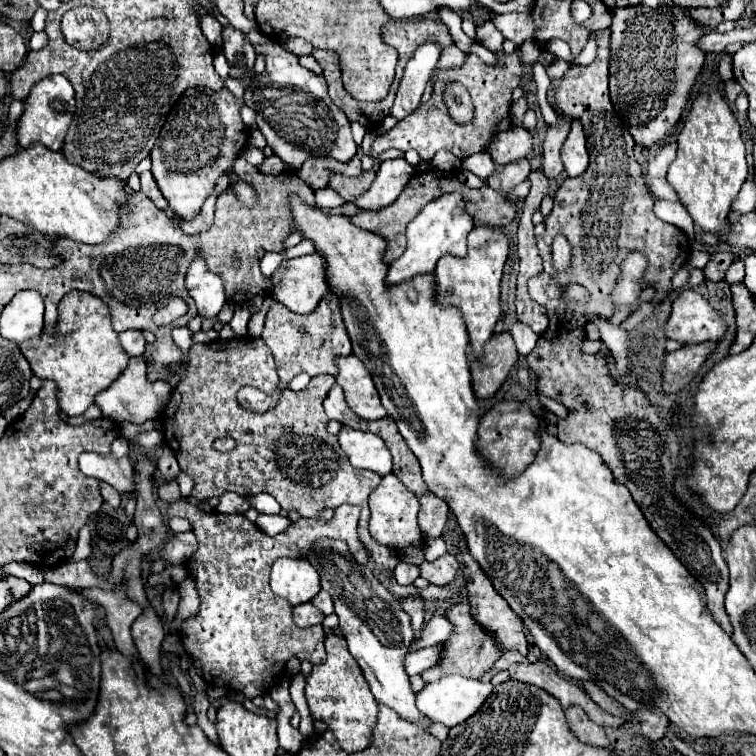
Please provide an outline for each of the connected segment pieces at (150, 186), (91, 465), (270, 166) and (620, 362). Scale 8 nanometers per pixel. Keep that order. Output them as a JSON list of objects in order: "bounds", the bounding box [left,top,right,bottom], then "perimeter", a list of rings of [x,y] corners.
[{"bounds":[141,171,169,211],"perimeter":[[[151,171],[141,173],[141,191],[143,191],[161,211],[165,211],[165,209],[169,207],[167,201],[165,201],[165,197],[159,193],[159,187],[157,187],[157,183],[155,183],[155,179],[153,179],[153,175],[151,175]]]},{"bounds":[79,453,133,493],"perimeter":[[[81,453],[79,455],[79,469],[87,477],[97,477],[109,485],[113,485],[119,493],[133,493],[133,465],[129,455],[117,459],[113,453]]]},{"bounds":[257,155,287,175],"perimeter":[[[271,155],[271,157],[267,157],[261,165],[257,165],[257,169],[261,171],[261,173],[271,173],[271,175],[279,175],[279,173],[283,173],[283,171],[287,171],[287,165],[283,165],[283,161],[279,161],[279,157],[275,157],[275,155]]]},{"bounds":[589,317,631,377],"perimeter":[[[589,317],[589,321],[595,321],[599,331],[601,331],[601,341],[609,347],[611,355],[615,357],[615,363],[617,363],[617,371],[621,377],[629,377],[627,369],[629,369],[629,353],[631,349],[627,347],[629,345],[629,333],[623,331],[619,325],[611,325],[609,319],[605,317]]]}]

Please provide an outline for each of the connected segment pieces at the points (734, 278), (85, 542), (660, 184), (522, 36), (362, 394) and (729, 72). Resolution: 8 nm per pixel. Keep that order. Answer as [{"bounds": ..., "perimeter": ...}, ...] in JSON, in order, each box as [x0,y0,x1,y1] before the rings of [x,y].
[{"bounds":[725,261,745,285],"perimeter":[[[733,261],[731,263],[731,267],[727,269],[727,275],[725,275],[725,281],[729,283],[729,285],[735,285],[735,283],[741,283],[743,281],[743,275],[745,275],[745,271],[743,271],[743,261]]]},{"bounds":[70,524,92,561],"perimeter":[[[85,524],[79,531],[76,550],[70,560],[79,561],[83,559],[88,559],[91,555],[91,552],[92,547],[90,529],[89,526]]]},{"bounds":[645,141,679,201],"perimeter":[[[671,141],[671,143],[665,143],[659,153],[655,155],[655,159],[647,165],[647,173],[645,173],[645,179],[647,179],[647,185],[651,189],[651,193],[657,197],[657,199],[667,199],[667,201],[679,201],[679,195],[677,191],[667,183],[665,175],[667,175],[667,169],[671,165],[671,161],[675,159],[675,153],[677,153],[677,143]]]},{"bounds":[493,13,535,45],"perimeter":[[[505,13],[495,15],[493,25],[503,33],[505,39],[511,39],[515,45],[521,45],[527,39],[533,39],[535,25],[527,13]]]},{"bounds":[335,355,387,421],"perimeter":[[[355,355],[337,357],[335,365],[339,367],[337,383],[341,385],[347,405],[365,421],[383,419],[387,413],[379,401],[379,393],[373,387],[371,373]]]},{"bounds":[719,53,733,81],"perimeter":[[[723,53],[723,59],[719,63],[719,75],[723,81],[733,79],[733,55],[731,53]]]}]

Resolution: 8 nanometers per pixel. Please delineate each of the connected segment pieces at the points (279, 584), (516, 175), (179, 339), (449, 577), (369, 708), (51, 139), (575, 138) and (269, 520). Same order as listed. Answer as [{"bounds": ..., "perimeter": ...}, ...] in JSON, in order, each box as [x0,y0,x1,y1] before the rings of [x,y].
[{"bounds":[271,557,321,605],"perimeter":[[[283,557],[271,567],[271,589],[291,605],[299,605],[311,601],[321,591],[321,585],[315,567],[307,559]]]},{"bounds":[487,159,531,197],"perimeter":[[[519,159],[515,163],[509,163],[509,165],[497,165],[495,169],[495,175],[487,179],[489,187],[493,189],[499,189],[503,195],[511,197],[511,189],[525,181],[527,175],[531,173],[531,163],[529,159]]]},{"bounds":[172,327,193,357],"perimeter":[[[175,327],[172,330],[172,338],[175,344],[183,351],[183,357],[189,352],[193,345],[191,336],[193,332],[187,327]]]},{"bounds":[419,553,459,585],"perimeter":[[[445,553],[443,557],[439,557],[431,563],[423,563],[419,569],[421,569],[421,577],[425,577],[429,583],[447,585],[455,579],[455,575],[459,571],[459,563],[453,555]]]},{"bounds":[305,635,379,753],"perimeter":[[[341,635],[325,637],[327,659],[319,665],[313,665],[313,671],[307,677],[305,699],[315,721],[323,721],[327,729],[335,735],[337,743],[347,753],[363,751],[371,743],[371,725],[377,721],[379,705],[375,697],[371,697],[371,689],[367,689],[367,681],[357,665],[357,661],[347,653],[347,643]]]},{"bounds":[15,75,75,151],"perimeter":[[[51,75],[51,77],[41,79],[39,83],[31,87],[31,93],[25,101],[25,109],[21,117],[17,119],[17,129],[15,129],[17,143],[21,147],[27,147],[33,141],[41,141],[51,151],[63,149],[63,139],[73,119],[73,107],[75,107],[75,95],[73,95],[73,87],[67,81],[67,77]]]},{"bounds":[561,119,589,177],"perimeter":[[[573,119],[571,131],[561,147],[561,161],[569,177],[581,175],[589,165],[589,153],[585,147],[585,133],[579,119]]]},{"bounds":[259,515,289,535],"perimeter":[[[261,515],[259,517],[259,529],[263,529],[263,533],[267,535],[277,535],[283,529],[289,527],[289,519],[281,517],[281,515]]]}]

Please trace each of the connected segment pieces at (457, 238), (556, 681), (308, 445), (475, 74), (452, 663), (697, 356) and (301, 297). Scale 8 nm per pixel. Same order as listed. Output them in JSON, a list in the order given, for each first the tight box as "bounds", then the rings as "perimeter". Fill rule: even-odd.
[{"bounds":[387,193,475,283],"perimeter":[[[443,193],[423,207],[423,211],[407,227],[407,249],[405,253],[389,265],[387,283],[399,283],[411,279],[413,275],[433,273],[435,263],[441,255],[451,253],[457,257],[467,255],[467,235],[475,227],[471,215],[467,213],[467,201],[461,193]]]},{"bounds":[509,661,625,727],"perimeter":[[[535,661],[535,663],[513,663],[509,667],[509,675],[511,679],[523,681],[523,683],[531,683],[537,685],[539,689],[545,689],[547,693],[551,693],[555,699],[559,699],[561,707],[567,709],[571,705],[581,707],[587,717],[601,725],[601,727],[621,727],[625,721],[621,717],[609,715],[607,711],[603,711],[585,691],[581,685],[571,683],[569,679],[565,679],[563,675],[559,675],[555,669],[549,667],[549,663],[545,661]]]},{"bounds":[161,337,399,573],"perimeter":[[[247,337],[247,341],[219,339],[219,343],[193,345],[189,367],[181,375],[171,401],[161,415],[163,437],[167,447],[173,449],[181,471],[195,481],[191,497],[199,501],[219,497],[225,491],[243,497],[269,493],[285,511],[293,509],[301,517],[319,517],[321,511],[337,509],[343,503],[359,505],[359,539],[369,551],[369,557],[391,573],[399,563],[399,557],[387,545],[375,543],[367,531],[367,499],[381,477],[371,471],[353,469],[341,451],[337,437],[325,431],[327,415],[323,411],[323,399],[333,383],[333,375],[317,375],[303,391],[283,393],[275,409],[263,415],[247,413],[235,399],[239,387],[255,385],[263,391],[275,391],[279,385],[271,349],[261,337]],[[225,435],[237,439],[237,449],[231,453],[219,453],[211,447],[217,437]]]},{"bounds":[371,51,525,161],"perimeter":[[[499,51],[495,65],[483,63],[475,53],[467,53],[465,63],[461,67],[439,71],[435,75],[433,95],[429,99],[429,109],[425,105],[425,113],[429,113],[429,115],[421,115],[421,107],[419,107],[409,117],[401,119],[387,135],[375,139],[375,143],[373,143],[373,155],[371,157],[375,159],[385,149],[391,149],[391,147],[395,147],[399,151],[415,149],[421,155],[421,159],[425,159],[425,161],[431,161],[433,155],[439,149],[445,149],[445,151],[453,153],[459,159],[467,159],[469,155],[485,151],[487,145],[489,145],[489,141],[491,141],[491,137],[495,133],[511,129],[511,117],[509,117],[511,95],[513,95],[513,89],[523,79],[525,79],[525,67],[523,67],[523,61],[521,61],[521,57],[517,53],[503,53],[503,51]],[[449,81],[463,83],[469,89],[473,105],[475,105],[475,119],[471,123],[463,125],[463,127],[457,125],[457,123],[453,123],[447,115],[441,115],[441,113],[445,113],[445,103],[443,103],[441,93],[443,93],[443,89],[445,89],[445,85]]]},{"bounds":[421,603,501,683],"perimeter":[[[457,603],[453,605],[445,617],[451,621],[453,625],[453,631],[451,635],[447,637],[447,641],[441,643],[441,659],[437,665],[433,665],[431,669],[425,669],[421,673],[423,681],[425,683],[431,683],[431,681],[437,681],[449,673],[457,673],[457,675],[465,675],[469,679],[481,679],[491,667],[493,663],[501,657],[501,649],[493,643],[493,637],[489,633],[485,633],[479,625],[473,623],[473,617],[469,613],[469,605],[467,603]]]},{"bounds":[663,343,715,393],"perimeter":[[[697,343],[683,345],[681,349],[667,353],[663,363],[663,391],[677,393],[679,389],[683,389],[695,377],[695,373],[713,349],[715,343]]]},{"bounds":[271,253,329,315],"perimeter":[[[317,253],[283,259],[277,271],[271,275],[271,283],[273,301],[301,315],[311,313],[323,293],[329,293],[323,271],[323,257],[317,257]]]}]

